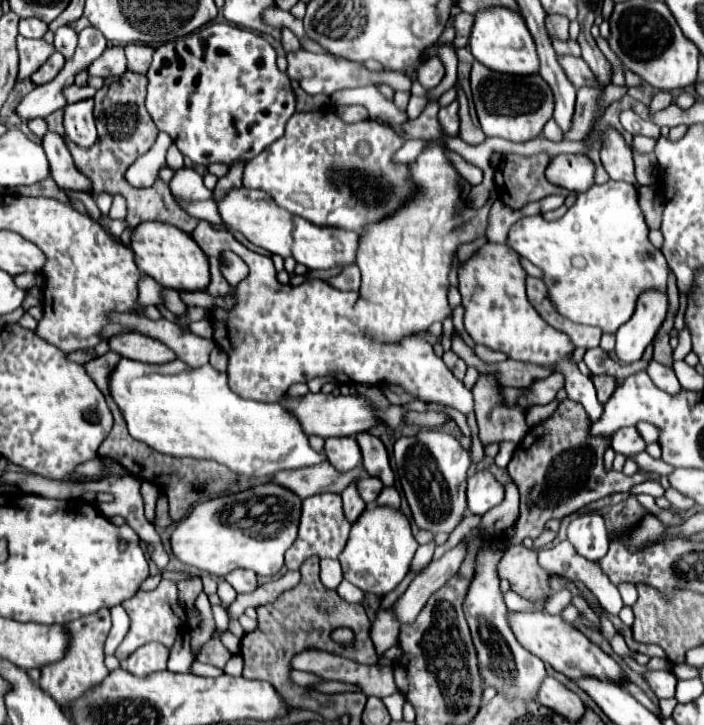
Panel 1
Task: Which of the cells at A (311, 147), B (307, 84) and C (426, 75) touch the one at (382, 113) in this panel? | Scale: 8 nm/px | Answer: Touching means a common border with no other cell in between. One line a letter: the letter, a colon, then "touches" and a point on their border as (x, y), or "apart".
A: touches (380, 122)
B: touches (353, 87)
C: apart

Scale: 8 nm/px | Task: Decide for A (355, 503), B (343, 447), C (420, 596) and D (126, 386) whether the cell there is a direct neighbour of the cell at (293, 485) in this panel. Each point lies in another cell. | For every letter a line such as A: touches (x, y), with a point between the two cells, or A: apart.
A: touches (349, 483)
B: touches (341, 472)
C: apart
D: touches (297, 468)

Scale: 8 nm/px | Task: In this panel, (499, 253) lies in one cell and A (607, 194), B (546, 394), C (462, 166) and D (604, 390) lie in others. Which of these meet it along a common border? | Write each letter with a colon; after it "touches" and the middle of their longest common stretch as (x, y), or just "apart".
A: touches (514, 250)
B: touches (563, 375)
C: apart
D: touches (596, 390)

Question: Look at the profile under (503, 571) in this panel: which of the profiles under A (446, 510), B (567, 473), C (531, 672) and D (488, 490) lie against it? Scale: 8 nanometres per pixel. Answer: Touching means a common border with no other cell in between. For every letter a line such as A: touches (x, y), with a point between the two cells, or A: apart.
A: apart
B: touches (513, 546)
C: touches (497, 564)
D: apart

